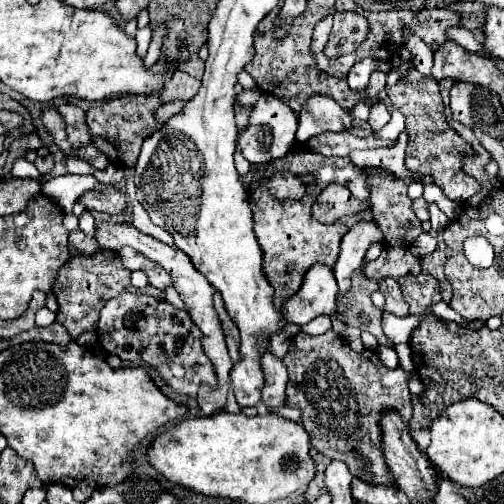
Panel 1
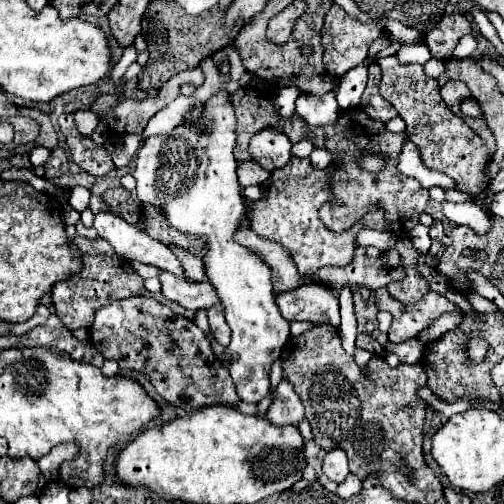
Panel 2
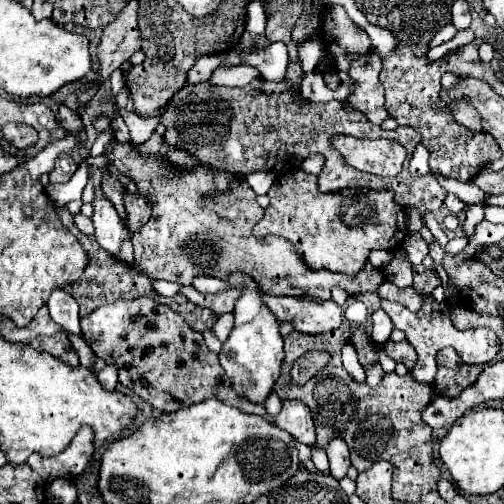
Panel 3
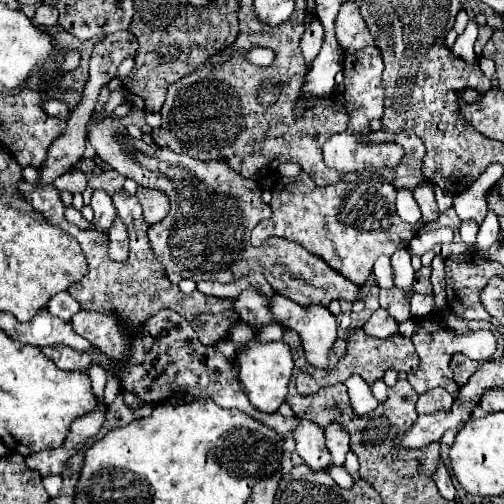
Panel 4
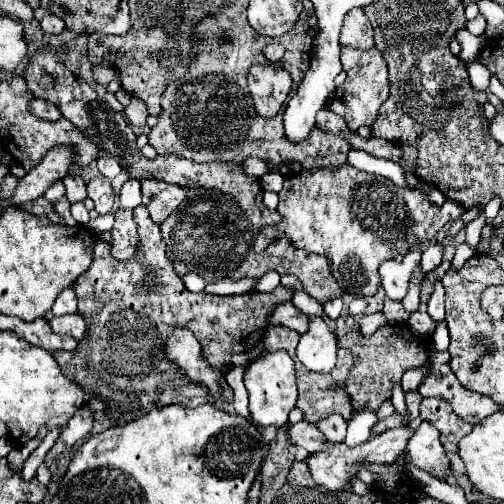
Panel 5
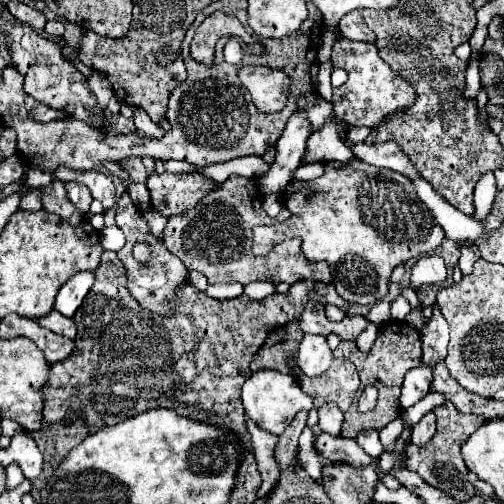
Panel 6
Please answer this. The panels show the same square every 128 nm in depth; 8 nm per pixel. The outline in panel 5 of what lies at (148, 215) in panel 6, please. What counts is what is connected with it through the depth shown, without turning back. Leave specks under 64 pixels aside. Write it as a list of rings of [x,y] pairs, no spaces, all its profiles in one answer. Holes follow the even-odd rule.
[[[138,206],[134,210],[134,218],[138,225],[138,235],[142,242],[142,252],[134,260],[120,262],[110,254],[110,248],[106,242],[96,240],[94,246],[94,260],[92,266],[76,280],[76,294],[78,294],[78,313],[84,318],[88,325],[86,336],[79,341],[79,344],[72,352],[56,352],[54,358],[62,370],[62,374],[76,382],[86,394],[96,394],[96,398],[106,400],[104,414],[110,418],[114,424],[124,424],[132,422],[138,416],[150,412],[152,408],[166,406],[166,404],[182,404],[182,406],[200,406],[200,404],[214,404],[224,408],[234,400],[232,388],[228,386],[226,378],[220,380],[224,384],[224,392],[220,398],[208,396],[208,388],[204,384],[188,380],[188,376],[180,374],[178,368],[166,358],[166,338],[174,328],[188,328],[198,336],[198,342],[202,346],[202,356],[212,364],[212,368],[220,368],[220,372],[228,374],[232,370],[232,356],[242,354],[246,350],[252,350],[258,346],[264,338],[264,332],[268,328],[268,318],[272,310],[278,304],[290,302],[294,296],[294,290],[278,286],[270,294],[260,294],[260,292],[246,292],[240,296],[212,296],[206,292],[192,294],[186,290],[184,282],[180,276],[176,276],[172,262],[166,258],[166,244],[160,236],[160,226],[154,224],[148,216],[148,210],[144,206]]]

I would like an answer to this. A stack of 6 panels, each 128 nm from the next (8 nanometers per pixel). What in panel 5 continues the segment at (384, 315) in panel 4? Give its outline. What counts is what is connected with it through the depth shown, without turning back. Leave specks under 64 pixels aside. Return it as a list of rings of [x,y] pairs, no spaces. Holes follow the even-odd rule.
[[[376,312],[376,314],[370,314],[370,316],[360,316],[358,318],[358,332],[364,334],[364,336],[370,336],[378,328],[382,328],[384,324],[386,324],[386,318],[384,318],[382,312]]]

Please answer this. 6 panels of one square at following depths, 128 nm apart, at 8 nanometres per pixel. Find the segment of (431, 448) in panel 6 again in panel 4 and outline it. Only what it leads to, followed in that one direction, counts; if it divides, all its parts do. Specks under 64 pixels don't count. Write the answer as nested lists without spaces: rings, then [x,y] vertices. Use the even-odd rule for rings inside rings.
[[[434,388],[432,392],[426,392],[418,398],[416,412],[418,414],[434,414],[440,410],[450,410],[452,402],[454,402],[452,396],[444,388]]]

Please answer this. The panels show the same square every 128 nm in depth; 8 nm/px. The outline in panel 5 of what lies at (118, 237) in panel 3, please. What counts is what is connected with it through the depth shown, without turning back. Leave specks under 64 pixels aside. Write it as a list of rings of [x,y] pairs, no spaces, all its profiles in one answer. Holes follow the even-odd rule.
[[[98,176],[88,182],[88,198],[92,198],[98,214],[108,214],[114,204],[114,190],[104,176]]]

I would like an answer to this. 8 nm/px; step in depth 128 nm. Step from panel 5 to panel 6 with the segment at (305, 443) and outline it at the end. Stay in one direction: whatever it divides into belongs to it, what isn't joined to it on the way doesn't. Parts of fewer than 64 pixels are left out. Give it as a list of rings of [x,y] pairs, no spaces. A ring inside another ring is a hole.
[[[316,434],[316,450],[320,456],[324,456],[330,462],[346,462],[350,466],[368,466],[374,464],[376,472],[380,472],[378,468],[378,460],[368,456],[356,440],[352,438],[340,438],[340,436],[328,436],[328,434]]]

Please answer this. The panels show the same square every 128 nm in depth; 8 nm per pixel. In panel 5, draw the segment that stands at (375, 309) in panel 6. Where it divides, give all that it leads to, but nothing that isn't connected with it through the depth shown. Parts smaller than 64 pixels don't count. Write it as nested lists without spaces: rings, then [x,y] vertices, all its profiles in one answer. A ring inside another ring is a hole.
[[[420,248],[410,250],[402,262],[384,262],[380,266],[380,278],[382,278],[382,288],[386,290],[386,296],[392,300],[402,300],[408,292],[408,282],[410,276],[420,262]]]

